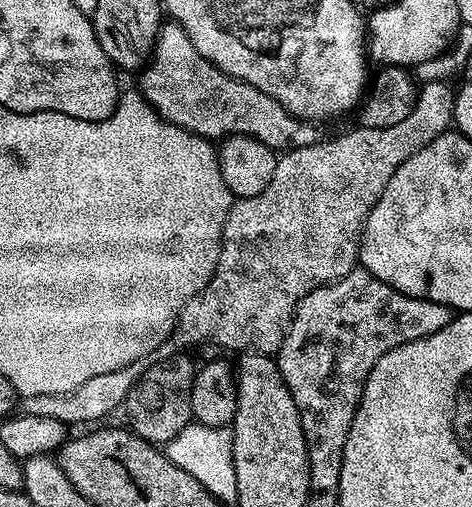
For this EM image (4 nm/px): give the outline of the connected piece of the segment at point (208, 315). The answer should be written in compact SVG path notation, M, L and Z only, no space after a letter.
M428 81L425 85L423 82L419 86L410 115L406 115L402 123L377 129L355 127L349 133L340 133L329 141L321 139L306 147L287 150L277 160L274 179L266 183L266 191L233 200L224 224L224 240L220 243L220 258L214 275L210 283L206 283L206 287L198 291L198 295L194 295L184 304L176 320L176 329L169 340L150 355L126 367L118 367L118 371L94 375L94 379L82 383L82 387L74 387L74 391L69 393L23 398L23 412L35 417L58 419L69 427L91 426L93 423L103 422L100 421L103 417L110 416L116 408L119 410L123 406L134 383L138 383L145 371L159 361L177 356L178 351L188 351L188 348L191 350L204 343L218 343L226 351L236 349L235 351L245 353L277 353L296 313L297 303L310 291L342 279L357 268L360 235L364 232L364 224L370 211L378 203L382 191L386 191L390 175L394 175L394 171L398 171L398 167L402 167L402 163L406 163L410 155L422 151L422 147L438 139L438 135L449 132L455 111L456 94L453 86L448 86L444 81Z

